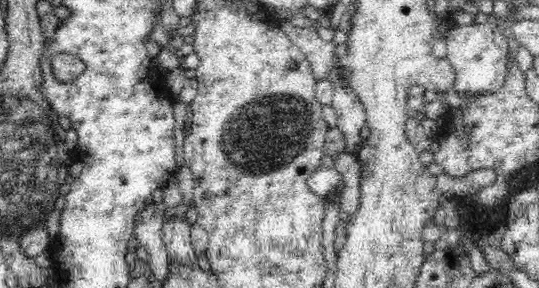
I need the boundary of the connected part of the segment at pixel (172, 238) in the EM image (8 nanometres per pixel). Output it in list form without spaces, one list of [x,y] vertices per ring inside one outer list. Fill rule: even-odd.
[[[172,214],[162,226],[162,238],[166,252],[177,264],[195,264],[196,251],[192,248],[190,228],[192,224],[183,215]]]

